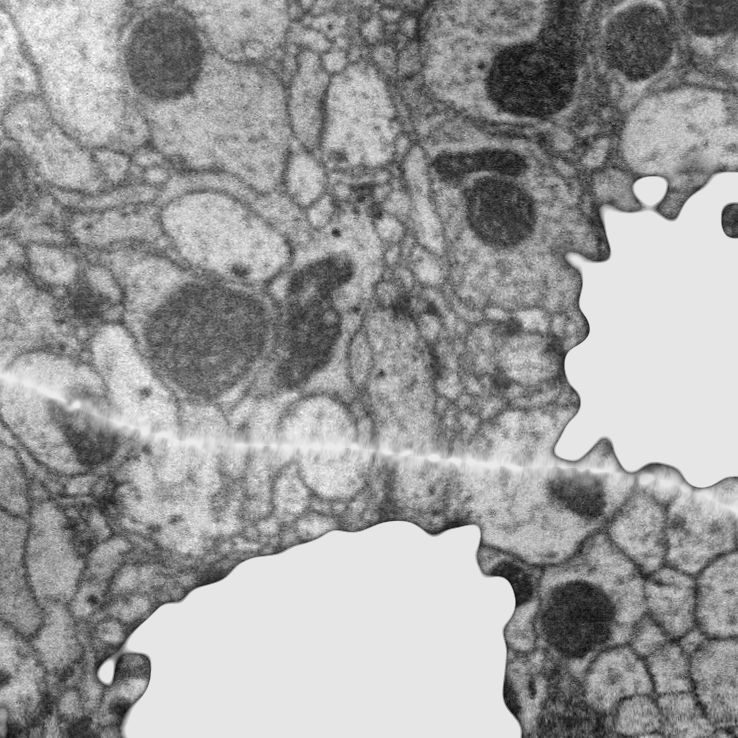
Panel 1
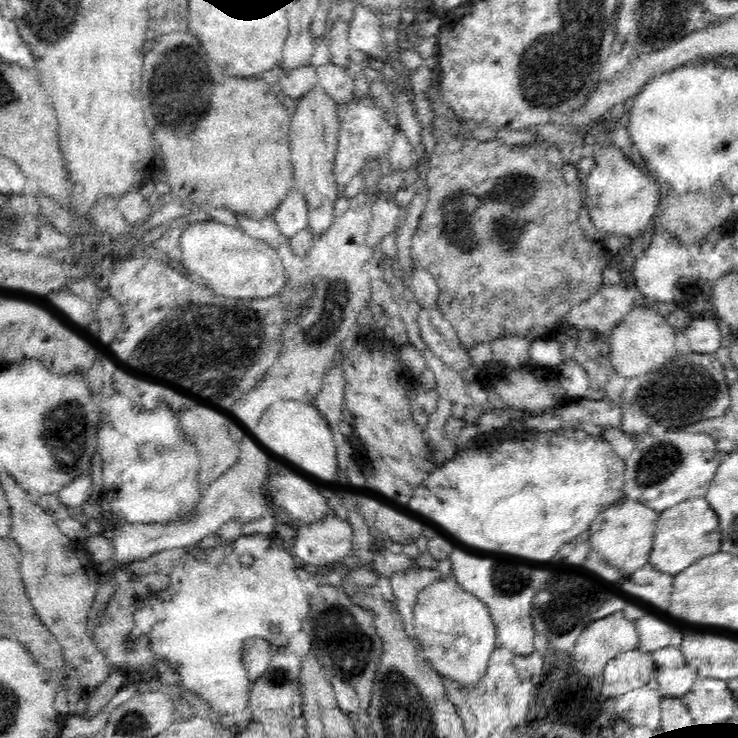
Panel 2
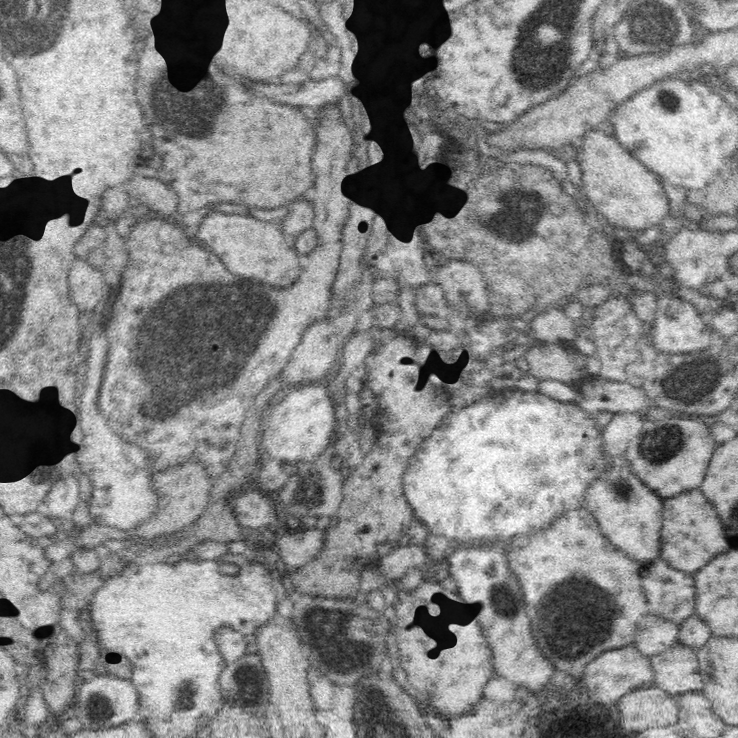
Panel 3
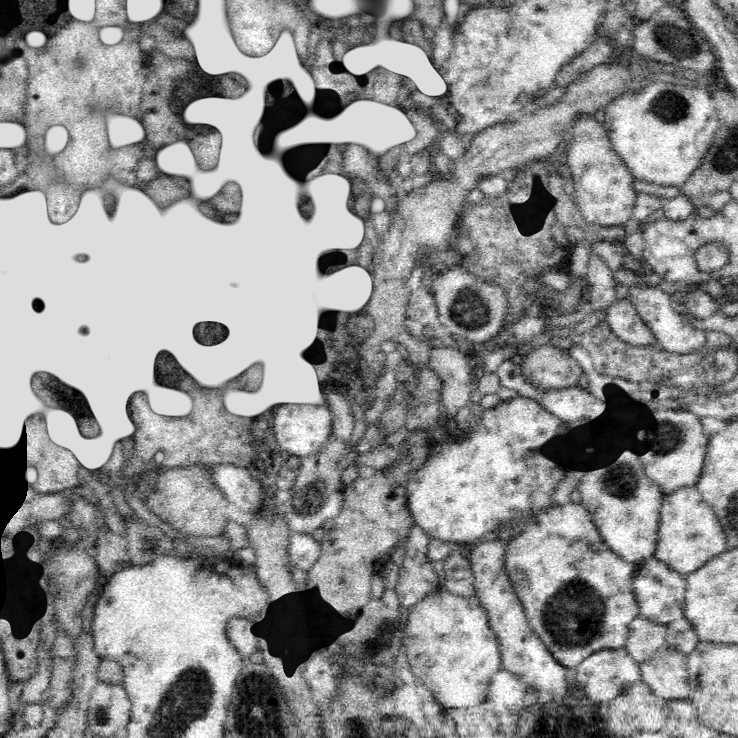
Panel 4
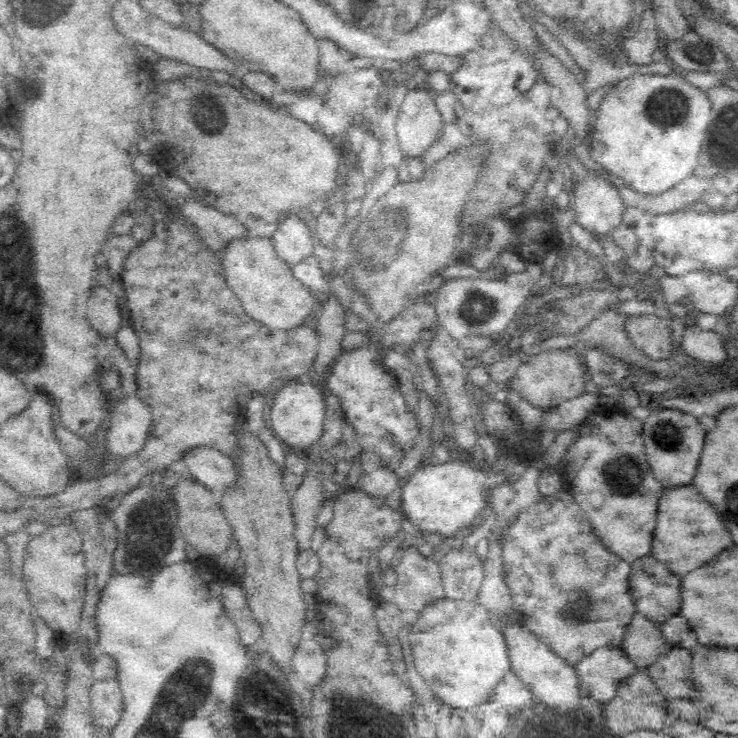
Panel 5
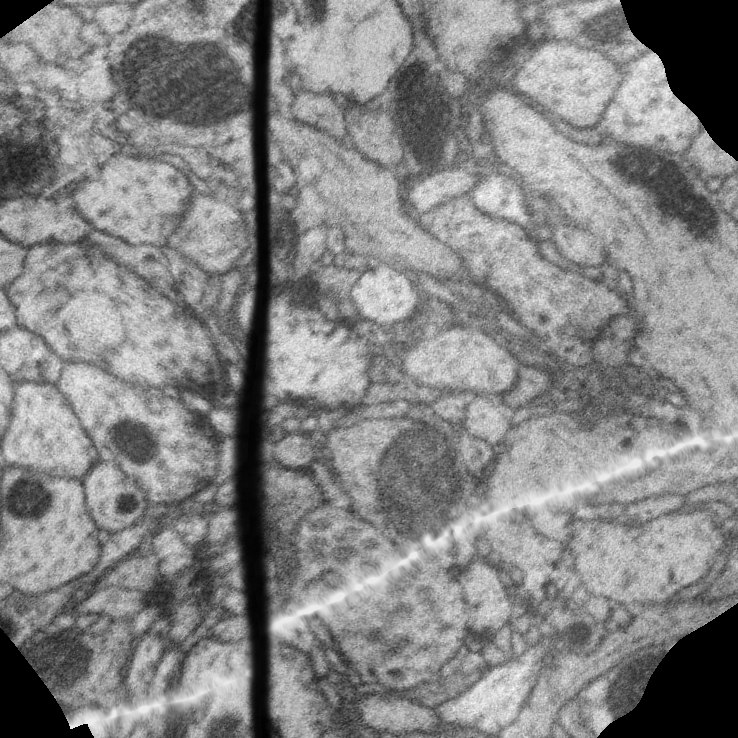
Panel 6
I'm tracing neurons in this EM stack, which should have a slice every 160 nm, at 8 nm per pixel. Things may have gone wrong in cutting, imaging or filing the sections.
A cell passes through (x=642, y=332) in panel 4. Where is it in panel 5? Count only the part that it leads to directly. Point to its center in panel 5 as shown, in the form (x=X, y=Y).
(x=652, y=334)

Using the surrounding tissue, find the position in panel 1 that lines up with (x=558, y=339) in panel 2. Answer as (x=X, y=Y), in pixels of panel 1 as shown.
(x=560, y=310)

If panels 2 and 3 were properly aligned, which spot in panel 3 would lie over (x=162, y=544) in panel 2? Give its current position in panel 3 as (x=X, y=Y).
(x=138, y=557)

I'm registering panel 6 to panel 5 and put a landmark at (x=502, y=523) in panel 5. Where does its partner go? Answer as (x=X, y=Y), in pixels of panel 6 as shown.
(x=190, y=333)

